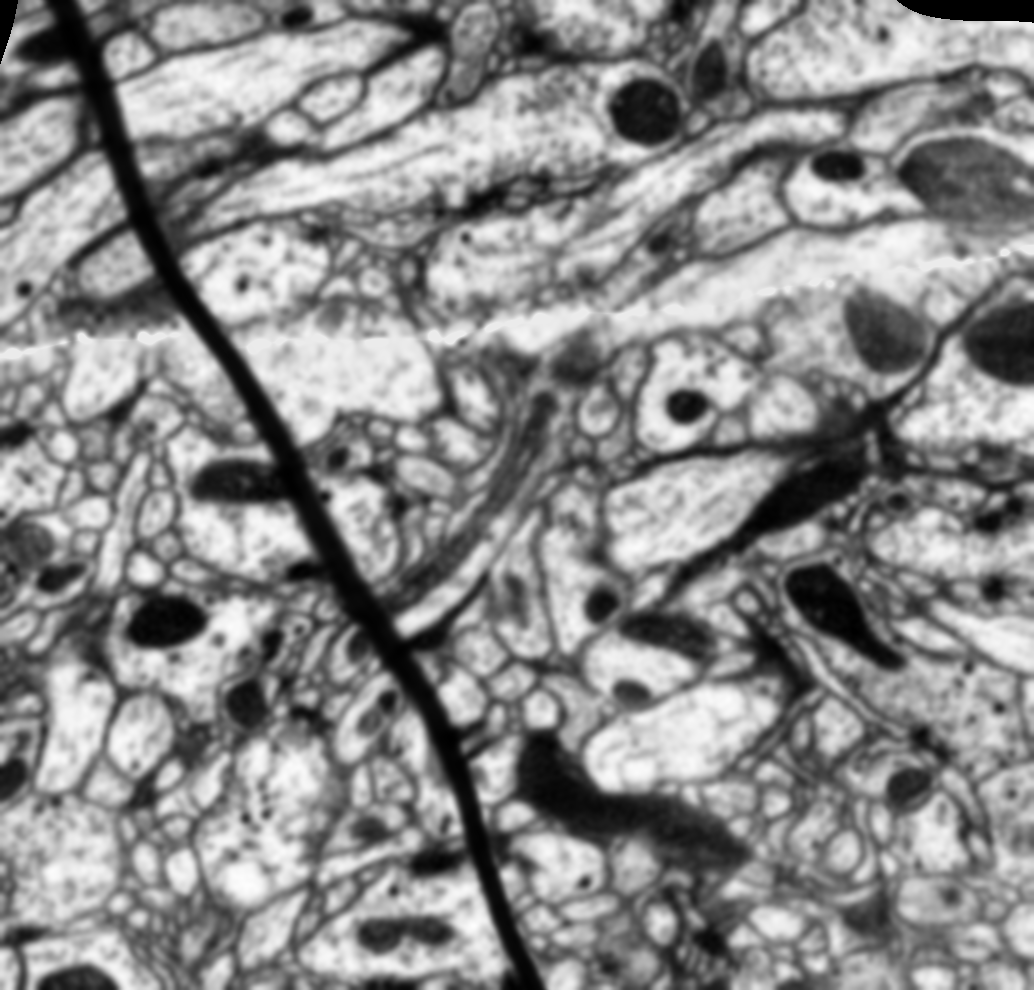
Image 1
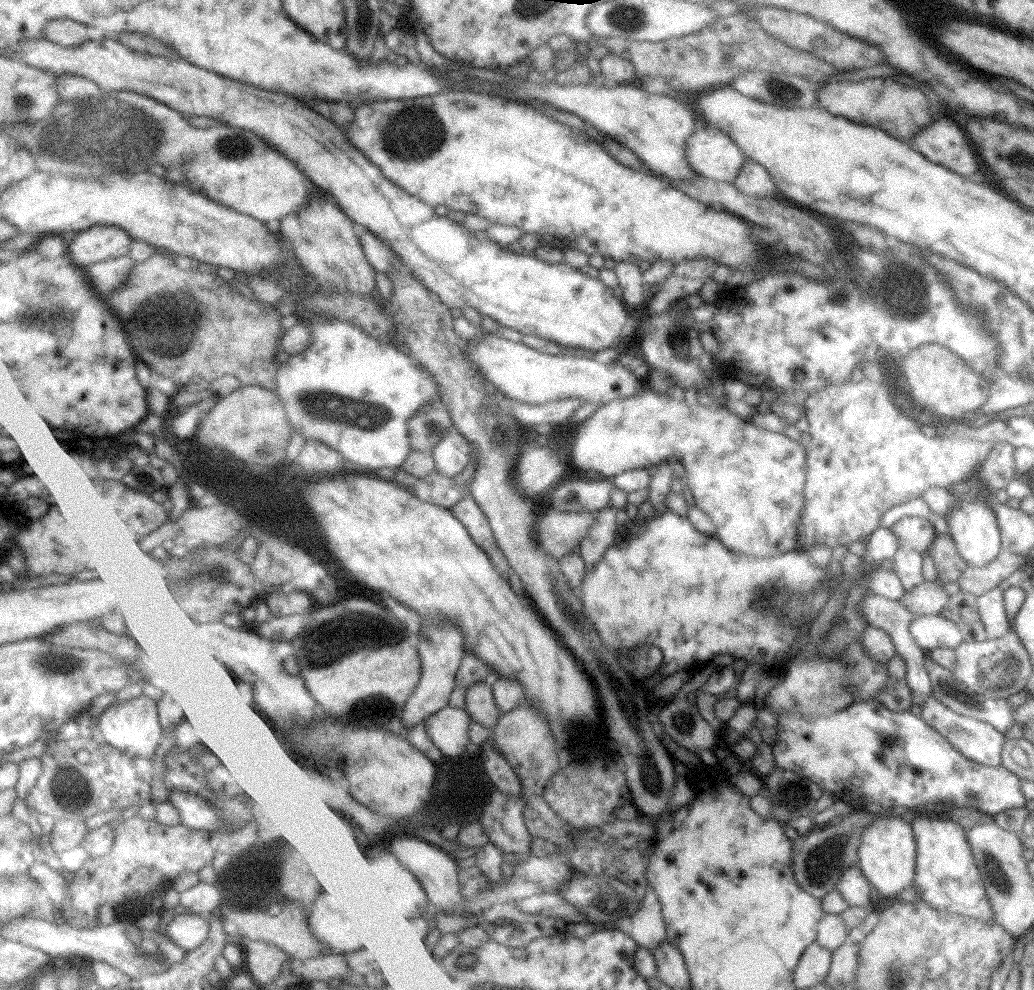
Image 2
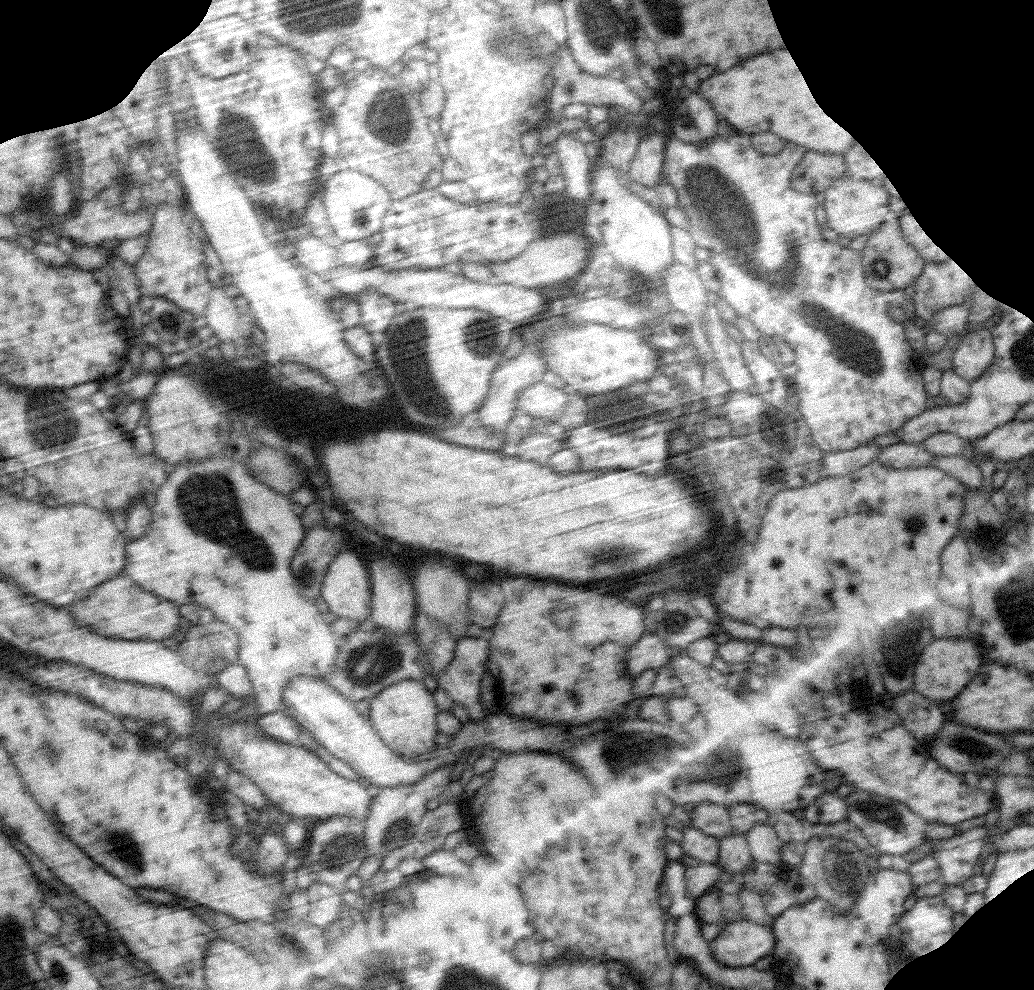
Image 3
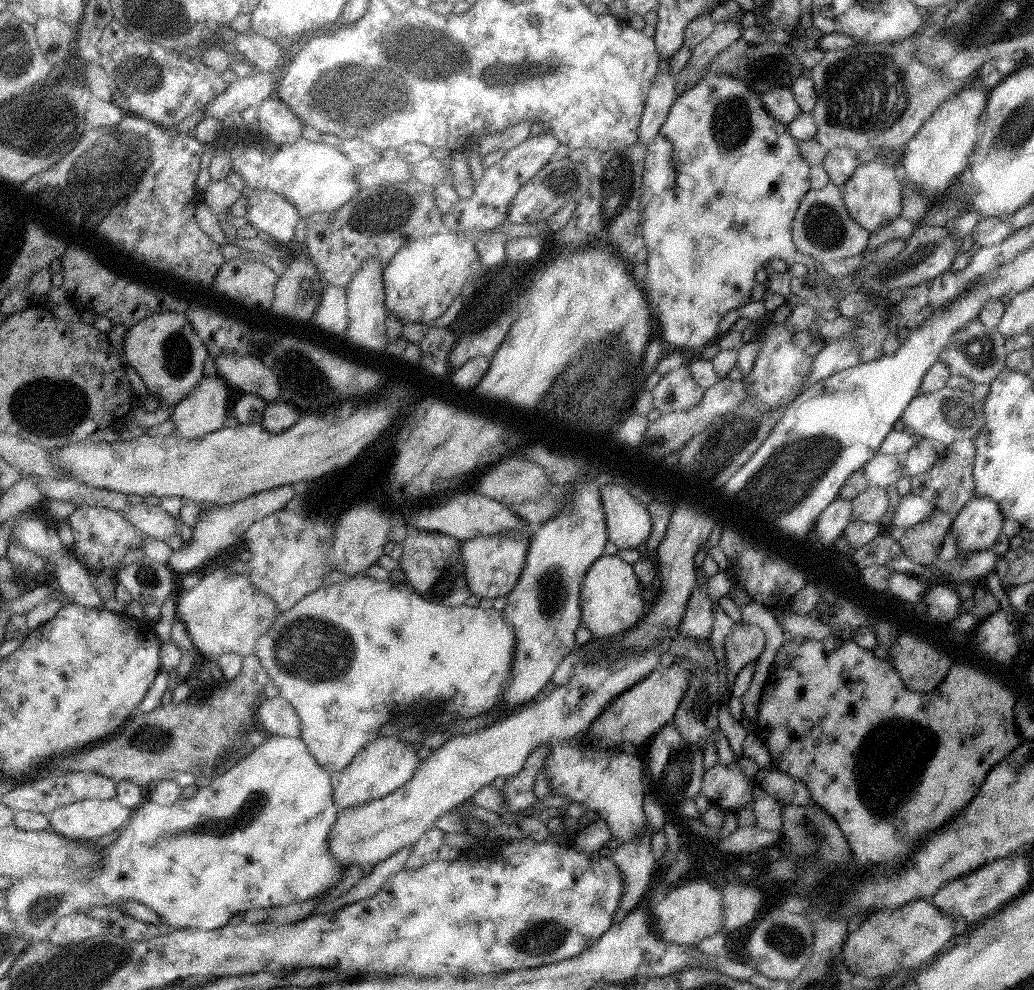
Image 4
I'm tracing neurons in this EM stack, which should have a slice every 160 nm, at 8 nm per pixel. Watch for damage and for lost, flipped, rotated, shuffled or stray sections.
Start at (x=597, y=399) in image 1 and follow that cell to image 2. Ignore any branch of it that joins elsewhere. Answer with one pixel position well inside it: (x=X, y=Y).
(x=452, y=456)

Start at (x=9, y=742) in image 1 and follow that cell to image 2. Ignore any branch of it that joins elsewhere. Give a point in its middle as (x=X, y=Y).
(x=1014, y=895)

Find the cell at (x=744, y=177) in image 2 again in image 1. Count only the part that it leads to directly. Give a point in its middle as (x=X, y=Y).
(x=287, y=129)

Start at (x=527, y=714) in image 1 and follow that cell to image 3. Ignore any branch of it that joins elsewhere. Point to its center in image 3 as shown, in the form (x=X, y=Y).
(x=540, y=401)

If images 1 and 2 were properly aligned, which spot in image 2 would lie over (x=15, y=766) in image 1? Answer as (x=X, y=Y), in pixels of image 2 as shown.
(x=1004, y=881)

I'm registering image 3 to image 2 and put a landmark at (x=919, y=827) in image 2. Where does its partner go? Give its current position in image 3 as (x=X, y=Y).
(x=930, y=721)

